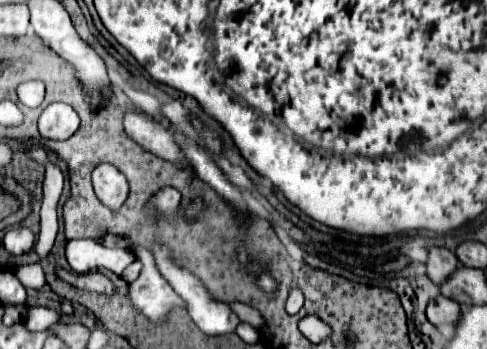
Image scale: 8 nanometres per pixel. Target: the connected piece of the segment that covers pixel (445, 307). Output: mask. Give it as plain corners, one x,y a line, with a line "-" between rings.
438,295
436,297
436,303
430,303
428,305
428,321
434,323
434,325
442,325
442,323
448,323
448,325
456,325
456,321
460,319
462,315
462,305
444,297
444,295

